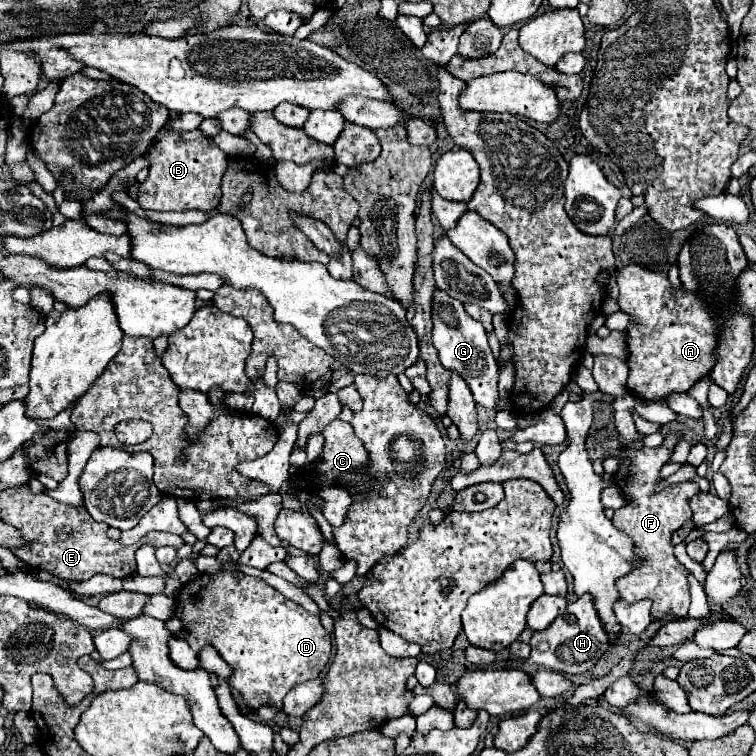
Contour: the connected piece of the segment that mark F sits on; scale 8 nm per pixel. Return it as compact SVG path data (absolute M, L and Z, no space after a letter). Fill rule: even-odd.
M668 432L664 436L664 442L662 446L658 448L622 448L616 456L618 460L618 470L614 474L614 482L624 490L626 494L626 506L624 508L618 508L614 512L614 518L612 518L612 524L624 532L626 536L632 538L634 542L634 568L616 580L616 590L618 594L626 600L626 602L636 602L636 600L642 600L642 598L650 598L654 604L652 604L652 616L654 618L666 618L666 616L686 616L688 614L688 606L690 606L690 592L688 592L688 580L686 580L686 574L688 570L674 558L674 546L670 544L670 536L674 530L678 530L686 520L692 518L692 508L690 508L690 498L696 496L700 492L698 484L688 480L688 482L680 482L680 484L674 484L674 486L666 486L664 490L656 490L662 482L660 478L660 470L662 466L670 460L672 452L674 452L674 446L682 440L682 432Z

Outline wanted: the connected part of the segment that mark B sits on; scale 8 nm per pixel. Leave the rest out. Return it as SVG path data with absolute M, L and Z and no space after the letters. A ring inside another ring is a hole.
M200 128L190 132L166 130L150 146L150 174L140 184L138 204L146 210L212 210L220 202L220 182L228 156Z

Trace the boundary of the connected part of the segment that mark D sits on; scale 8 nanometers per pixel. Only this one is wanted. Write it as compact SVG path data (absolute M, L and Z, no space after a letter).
M220 568L214 576L200 576L182 586L186 594L192 594L190 600L178 600L174 614L166 620L166 628L174 638L186 640L188 646L198 654L204 646L214 646L216 652L224 658L224 662L232 668L232 676L228 678L230 688L238 690L244 704L250 708L272 706L282 710L284 696L298 684L312 678L318 678L330 658L330 634L322 628L320 620L306 610L302 610L296 602L284 598L278 590L274 590L266 580L246 576L238 570Z

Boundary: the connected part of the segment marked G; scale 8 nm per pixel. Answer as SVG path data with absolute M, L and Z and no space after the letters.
M434 290L432 298L432 342L438 350L438 358L444 368L458 372L470 386L474 400L488 408L496 410L498 404L498 364L490 352L486 332L482 324L478 324L474 318L470 318L464 310L464 304L452 296L448 296L444 290Z

